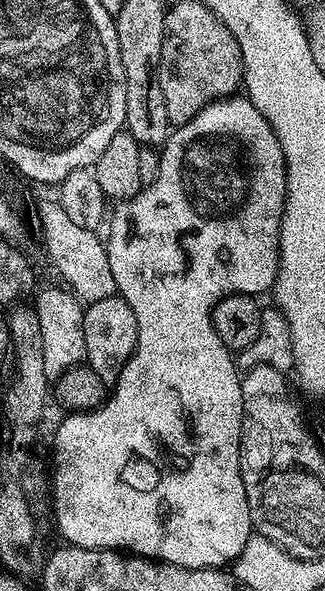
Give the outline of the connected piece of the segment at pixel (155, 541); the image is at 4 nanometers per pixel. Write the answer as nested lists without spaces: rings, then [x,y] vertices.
[[[222,97],[214,99],[201,112],[191,117],[191,121],[187,121],[182,127],[176,128],[165,140],[159,151],[157,161],[158,176],[151,185],[141,188],[141,192],[135,197],[126,199],[116,204],[117,212],[112,212],[111,218],[108,220],[109,239],[107,238],[107,250],[109,252],[109,264],[111,265],[111,277],[115,277],[115,285],[117,286],[117,294],[127,301],[127,305],[131,305],[131,309],[135,313],[135,321],[139,325],[139,333],[137,334],[137,344],[133,350],[133,355],[127,361],[127,365],[123,365],[123,369],[119,373],[117,382],[112,384],[111,390],[108,392],[104,403],[94,407],[89,411],[75,411],[66,414],[65,420],[57,427],[57,432],[53,435],[53,519],[57,522],[57,531],[62,535],[64,542],[71,547],[86,547],[87,549],[116,549],[122,553],[136,555],[143,559],[160,560],[162,563],[170,563],[176,567],[186,567],[187,569],[203,569],[204,567],[216,567],[225,569],[230,566],[239,557],[239,553],[243,553],[243,545],[247,545],[247,541],[255,533],[253,518],[251,517],[251,509],[247,501],[247,493],[243,489],[243,477],[241,476],[241,426],[243,425],[243,389],[241,388],[242,372],[239,370],[238,360],[235,358],[234,352],[223,345],[223,341],[219,341],[219,337],[213,328],[213,307],[218,303],[224,295],[252,295],[261,297],[261,294],[272,292],[273,282],[277,280],[277,271],[281,267],[281,222],[283,221],[283,213],[285,212],[285,199],[287,197],[287,169],[285,168],[285,154],[279,143],[279,137],[275,135],[275,129],[267,121],[267,117],[263,115],[253,104],[253,100],[248,97],[242,99],[233,99],[237,97]]]

